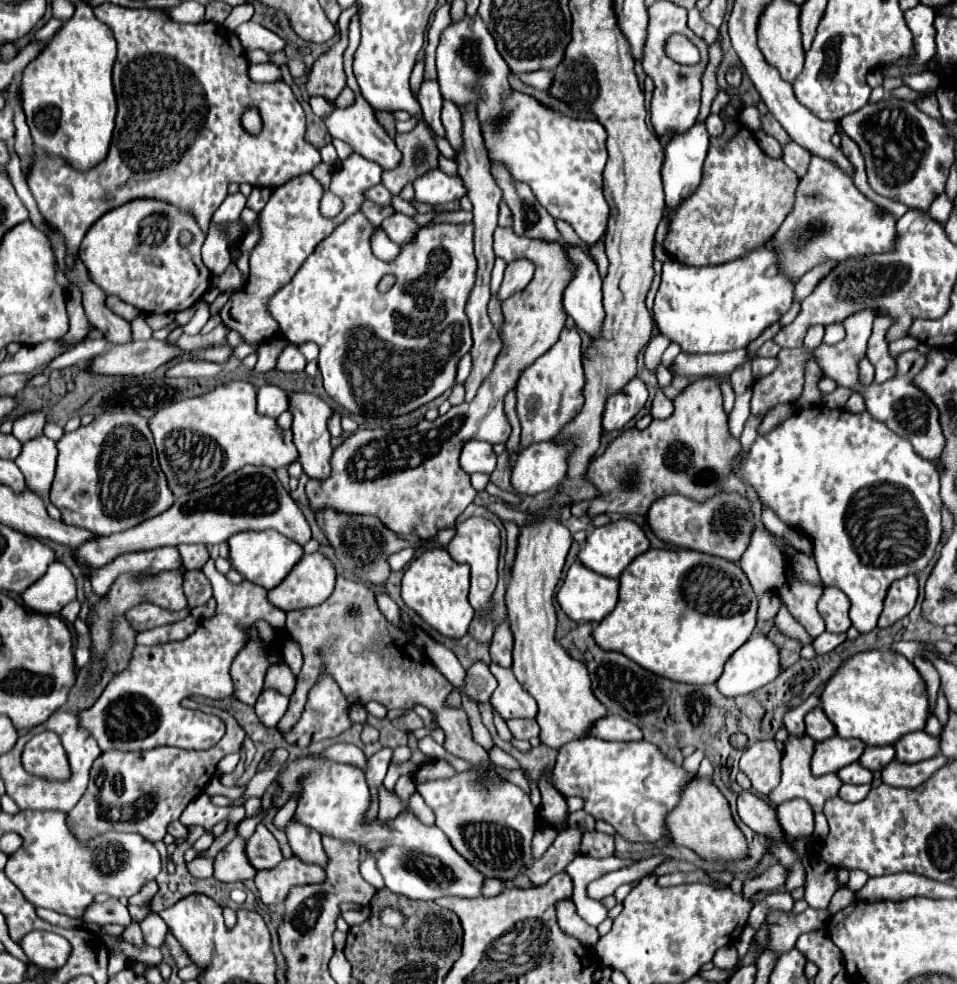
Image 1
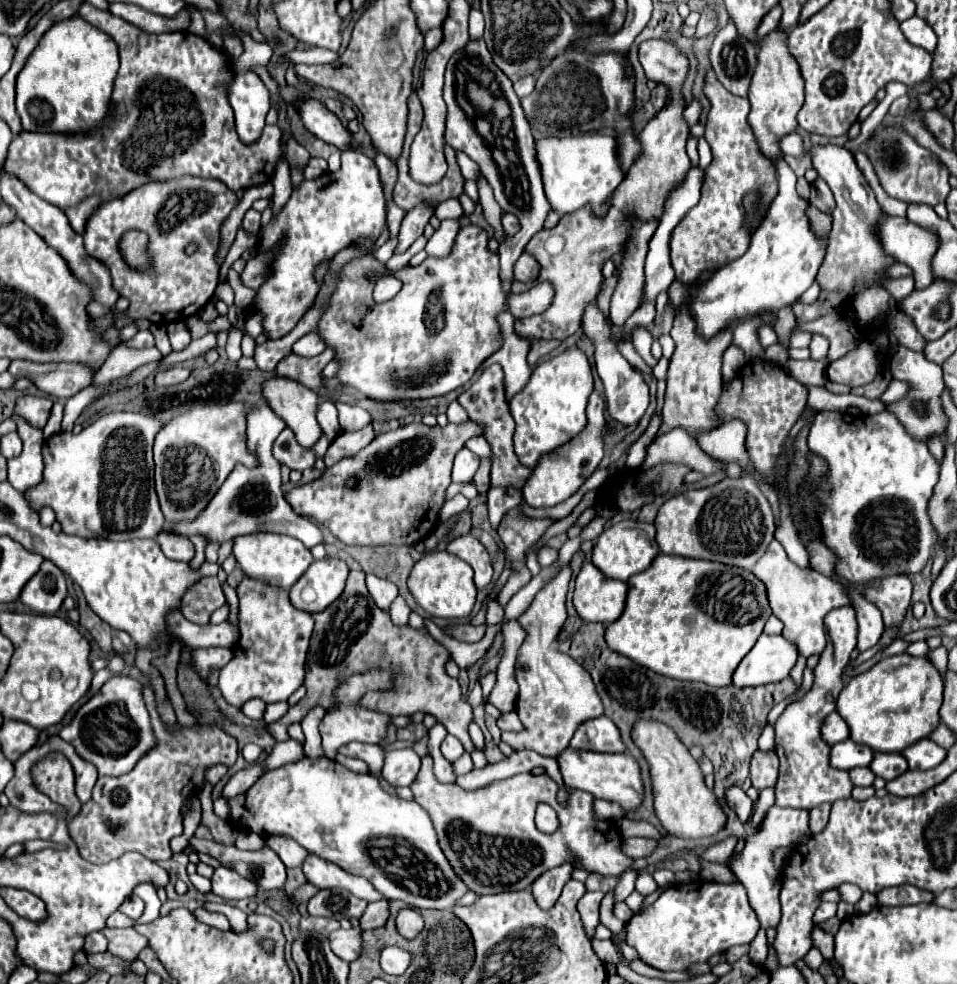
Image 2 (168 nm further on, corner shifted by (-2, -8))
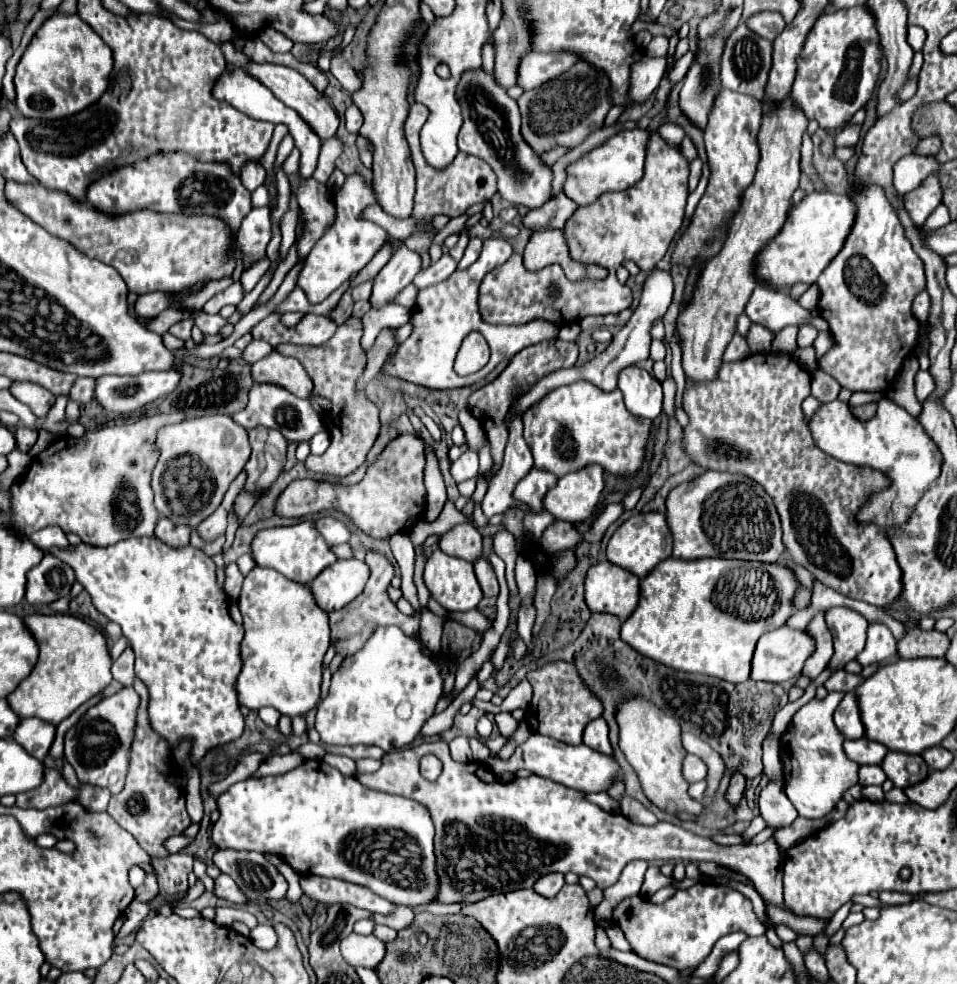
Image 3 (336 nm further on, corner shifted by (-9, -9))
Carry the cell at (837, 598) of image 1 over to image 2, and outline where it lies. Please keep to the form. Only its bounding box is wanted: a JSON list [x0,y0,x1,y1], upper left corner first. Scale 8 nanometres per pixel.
[776,607,858,809]

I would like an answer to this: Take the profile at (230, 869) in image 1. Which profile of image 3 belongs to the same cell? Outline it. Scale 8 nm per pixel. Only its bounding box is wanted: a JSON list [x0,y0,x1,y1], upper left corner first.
[215,874,247,904]

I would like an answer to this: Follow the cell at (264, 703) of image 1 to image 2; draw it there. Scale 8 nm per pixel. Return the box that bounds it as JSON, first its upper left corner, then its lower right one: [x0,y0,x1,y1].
[220,577,314,707]

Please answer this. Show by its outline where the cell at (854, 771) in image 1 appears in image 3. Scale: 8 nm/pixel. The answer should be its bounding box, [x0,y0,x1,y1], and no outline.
[859,766,887,786]

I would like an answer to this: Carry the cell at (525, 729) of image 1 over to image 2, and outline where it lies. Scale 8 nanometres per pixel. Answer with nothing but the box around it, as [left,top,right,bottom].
[498,711,524,731]

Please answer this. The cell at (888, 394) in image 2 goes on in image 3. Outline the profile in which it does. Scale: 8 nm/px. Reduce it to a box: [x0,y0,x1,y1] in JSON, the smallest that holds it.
[915,370,935,402]

